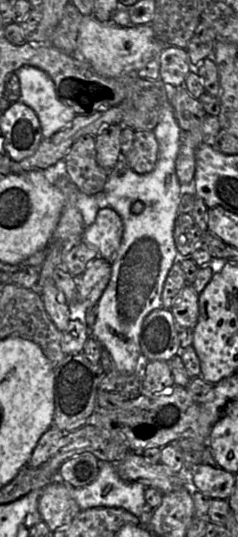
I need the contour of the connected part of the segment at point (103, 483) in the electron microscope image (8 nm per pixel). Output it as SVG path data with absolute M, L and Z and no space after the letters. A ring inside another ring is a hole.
M99 461L96 479L84 487L68 486L71 497L80 510L97 507L122 508L139 517L146 504L145 486L122 480L109 461Z

